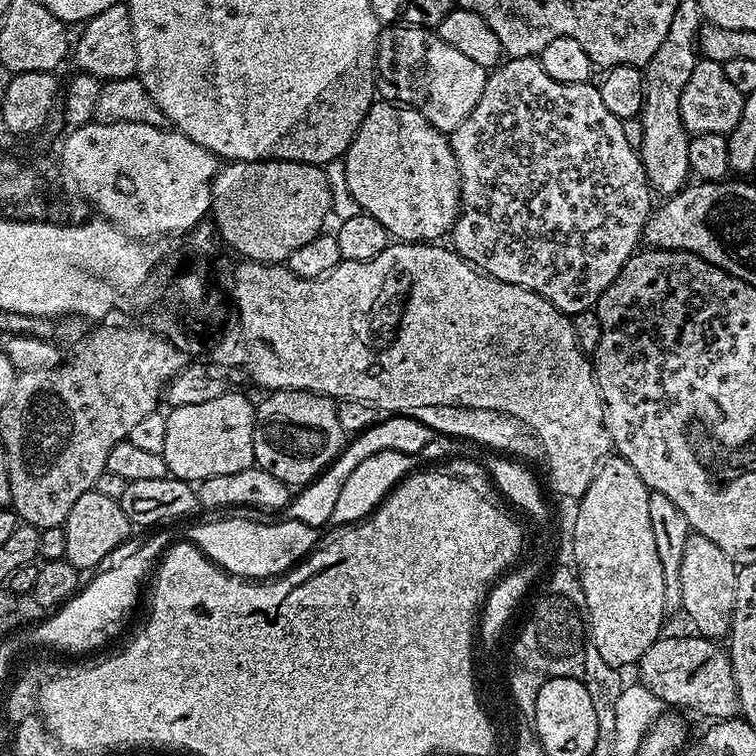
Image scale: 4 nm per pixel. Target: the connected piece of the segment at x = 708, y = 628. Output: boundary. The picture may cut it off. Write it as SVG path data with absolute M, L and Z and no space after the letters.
M689 535L686 551L682 554L682 574L680 575L680 608L692 619L697 633L710 640L719 641L720 636L727 637L732 630L732 615L738 590L736 577L738 565L714 542L705 536Z

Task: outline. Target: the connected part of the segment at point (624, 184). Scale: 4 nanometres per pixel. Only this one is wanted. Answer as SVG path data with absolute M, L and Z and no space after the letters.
M531 56L505 59L499 67L489 71L486 90L470 118L466 118L466 122L462 122L462 126L458 126L450 134L452 149L460 166L461 179L460 217L456 219L456 225L450 233L451 247L463 260L467 260L486 275L538 293L542 299L550 301L559 312L569 317L574 317L579 312L593 311L601 294L615 282L622 266L641 247L644 228L654 208L654 196L644 173L644 163L640 161L640 153L633 142L631 144L628 141L628 132L624 128L627 128L625 121L610 114L610 109L606 102L602 102L602 94L595 83L554 82L554 78L546 74L539 59Z

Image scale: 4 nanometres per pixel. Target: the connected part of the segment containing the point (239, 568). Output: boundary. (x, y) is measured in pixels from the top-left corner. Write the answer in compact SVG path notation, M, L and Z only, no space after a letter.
M224 518L192 527L186 538L213 564L224 569L229 575L264 580L289 571L309 555L317 545L316 536L317 529L287 518L276 524L260 524L244 518Z

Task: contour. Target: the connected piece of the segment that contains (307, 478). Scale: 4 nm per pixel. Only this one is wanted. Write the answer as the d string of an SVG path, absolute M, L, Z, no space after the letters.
M298 390L268 392L265 397L256 408L255 467L274 474L274 478L289 486L312 483L340 455L346 443L346 434L338 422L337 401Z

